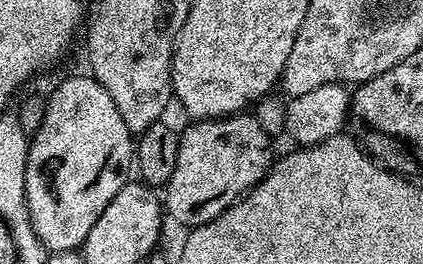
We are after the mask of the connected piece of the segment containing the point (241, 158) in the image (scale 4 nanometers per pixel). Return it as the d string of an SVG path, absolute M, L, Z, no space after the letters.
M241 112L226 118L196 120L188 125L192 126L179 131L178 164L174 168L174 176L170 176L168 185L162 190L162 202L166 207L167 217L171 221L173 218L174 221L181 222L184 228L206 224L220 215L226 207L233 206L268 175L268 169L274 161L273 139L262 130L251 113Z

